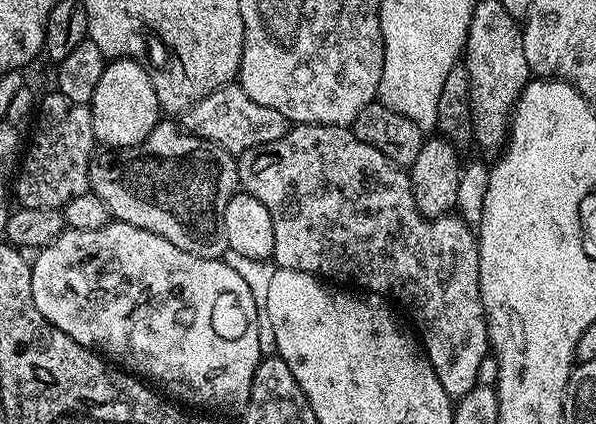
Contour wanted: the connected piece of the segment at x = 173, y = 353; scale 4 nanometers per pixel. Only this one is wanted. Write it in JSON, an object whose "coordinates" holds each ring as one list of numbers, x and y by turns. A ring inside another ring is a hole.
{"coordinates":[[114,220,108,222,105,228,97,228,89,232,64,229,58,238,54,238,49,245,42,247,36,254,39,255,31,262,33,301,41,312,41,316,45,316,45,320,49,320,61,332,65,332,65,336,69,336,77,344,86,346,88,350,98,352,104,359,113,360,116,367,135,375,140,380,154,384,160,391,166,392,168,395,175,394,171,396,176,403,188,402,191,406,246,407,251,391,251,382,255,379,255,370,259,366,261,357,261,351,259,351,261,311,253,300,253,292,249,292,249,284,245,284,245,280,241,280,241,276,237,276,237,272,233,272,233,268,229,268,226,261,193,256,189,252,177,248,177,244,169,244,169,240,165,240,153,232,145,232,145,228,137,228,133,224]]}

